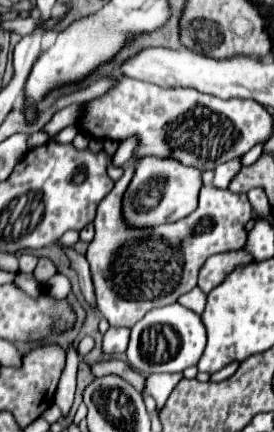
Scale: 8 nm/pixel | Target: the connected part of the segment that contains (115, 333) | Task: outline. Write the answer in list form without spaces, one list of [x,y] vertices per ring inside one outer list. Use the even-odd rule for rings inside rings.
[[[110,328],[106,334],[104,334],[104,352],[108,356],[114,356],[114,354],[120,354],[120,352],[126,352],[126,346],[128,346],[128,338],[130,338],[130,328]]]

